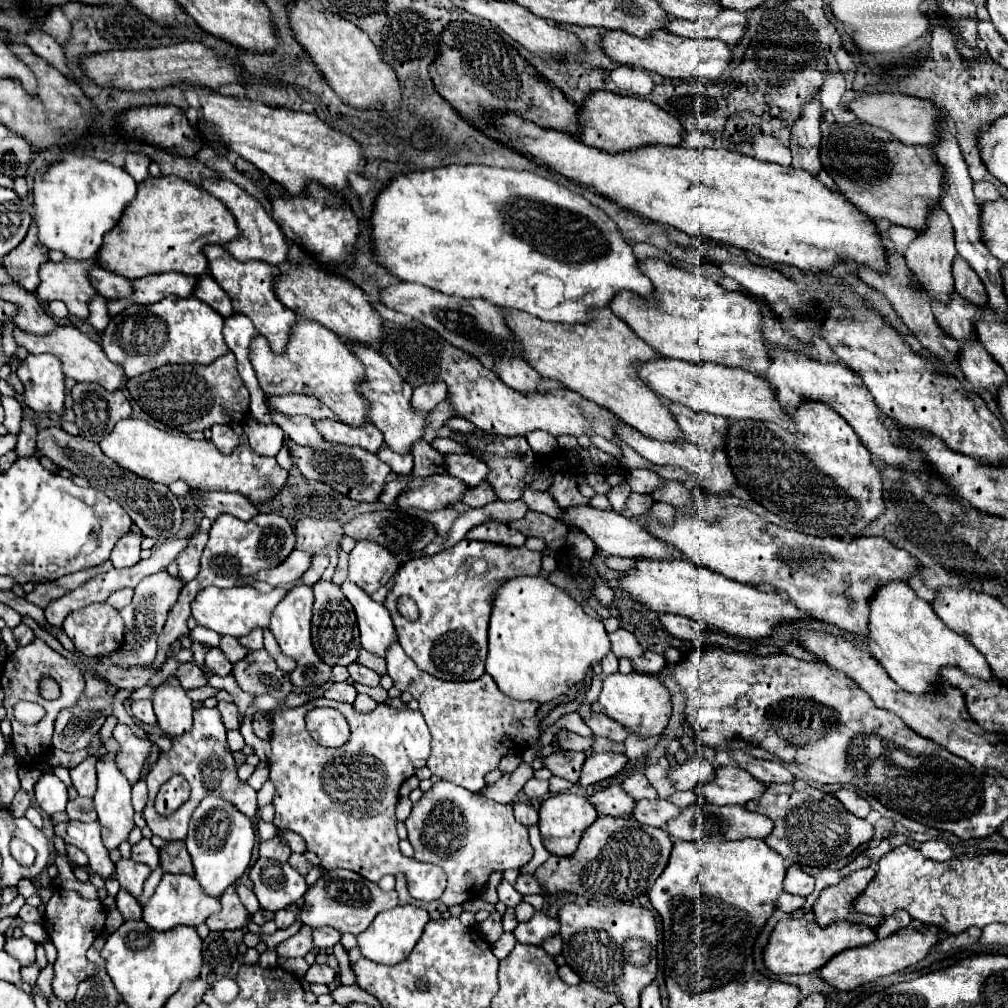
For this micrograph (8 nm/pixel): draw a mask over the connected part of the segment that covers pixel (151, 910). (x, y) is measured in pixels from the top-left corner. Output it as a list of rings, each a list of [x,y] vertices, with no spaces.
[[[164,874],[156,892],[150,896],[150,900],[142,906],[142,920],[158,932],[170,930],[178,924],[184,926],[200,926],[210,914],[220,910],[220,902],[218,898],[206,896],[200,888],[200,884],[196,880],[192,880],[192,876],[176,876],[176,874]]]

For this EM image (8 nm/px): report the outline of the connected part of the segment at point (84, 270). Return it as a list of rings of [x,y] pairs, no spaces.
[[[66,258],[62,262],[46,262],[40,268],[40,286],[38,298],[52,302],[62,300],[68,306],[72,316],[82,320],[88,318],[88,302],[98,296],[96,288],[90,284],[90,268],[98,266],[98,260],[72,260]]]

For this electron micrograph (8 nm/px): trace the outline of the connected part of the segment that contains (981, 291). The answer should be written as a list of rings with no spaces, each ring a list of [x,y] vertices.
[[[960,256],[954,260],[952,272],[954,272],[954,288],[956,288],[956,292],[960,296],[968,298],[974,306],[984,308],[984,304],[988,300],[986,298],[986,288],[982,284],[982,280],[976,276],[976,272]]]

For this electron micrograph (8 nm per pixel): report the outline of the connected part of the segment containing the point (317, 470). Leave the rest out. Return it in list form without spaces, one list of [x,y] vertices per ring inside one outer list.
[[[290,442],[290,454],[292,454],[296,466],[300,468],[300,472],[308,480],[320,480],[320,482],[332,486],[336,492],[342,492],[344,496],[348,496],[356,502],[378,502],[378,498],[386,486],[386,476],[390,474],[386,464],[376,454],[364,452],[362,448],[356,448],[356,446],[340,446],[340,444],[328,442],[322,448],[312,450],[312,448]]]

